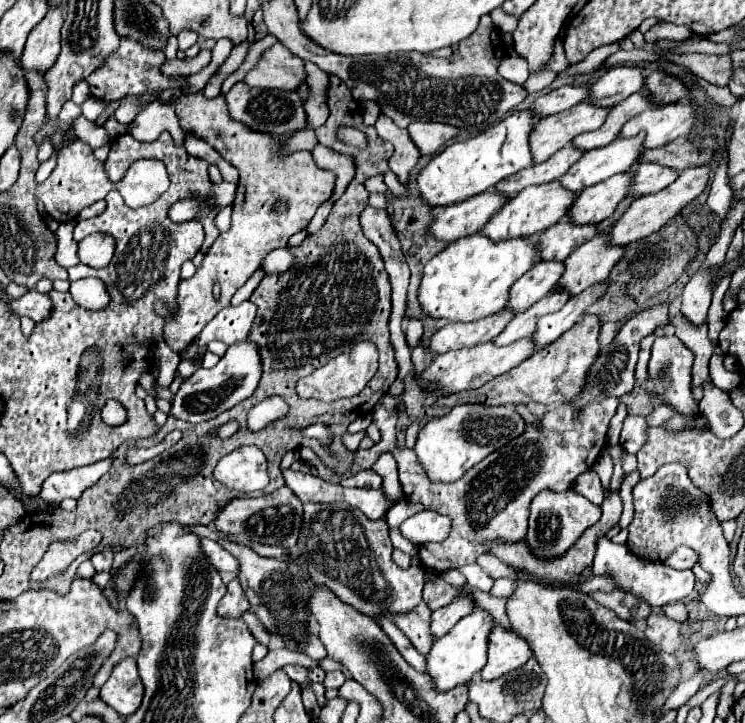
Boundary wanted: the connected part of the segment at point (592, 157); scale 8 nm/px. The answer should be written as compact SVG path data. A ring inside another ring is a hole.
M643 136L617 138L605 148L593 148L581 156L577 164L561 178L561 184L573 192L581 192L587 186L593 186L601 180L607 180L613 174L627 172L633 164L639 162Z

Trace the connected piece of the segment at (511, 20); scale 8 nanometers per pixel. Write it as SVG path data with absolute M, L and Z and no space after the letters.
M495 8L495 10L491 12L491 20L493 20L495 28L497 28L501 34L511 34L518 25L518 19L514 16L509 16L509 14L505 14L501 8Z

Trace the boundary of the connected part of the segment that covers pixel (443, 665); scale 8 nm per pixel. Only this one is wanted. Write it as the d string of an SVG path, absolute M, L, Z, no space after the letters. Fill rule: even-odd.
M473 608L473 612L461 618L447 636L435 640L425 660L427 660L427 674L435 680L439 690L451 690L457 684L469 682L471 676L485 666L485 656L489 650L489 632L493 628L495 628L493 616L487 610Z

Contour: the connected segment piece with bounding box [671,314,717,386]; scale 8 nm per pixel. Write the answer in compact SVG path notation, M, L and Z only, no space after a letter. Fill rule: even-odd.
M681 314L671 316L671 324L675 326L675 336L695 354L692 366L692 385L701 386L705 378L709 378L709 358L713 356L717 344L708 336L708 326L693 326Z

